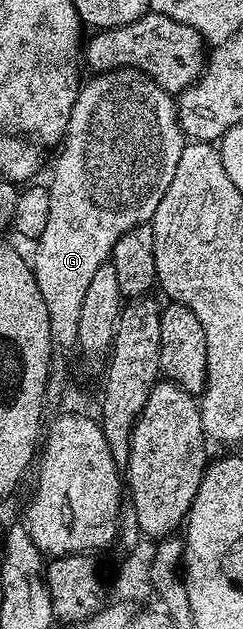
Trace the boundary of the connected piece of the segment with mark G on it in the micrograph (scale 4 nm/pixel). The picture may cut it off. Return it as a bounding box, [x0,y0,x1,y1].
[31,67,187,348]

